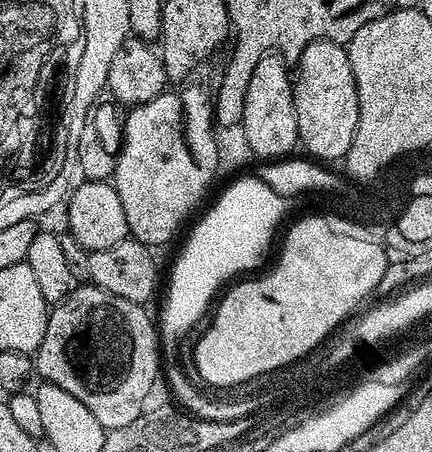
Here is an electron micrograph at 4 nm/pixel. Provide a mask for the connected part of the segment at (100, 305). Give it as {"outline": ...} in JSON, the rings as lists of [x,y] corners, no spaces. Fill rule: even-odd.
{"outline":[[[77,285],[64,300],[56,304],[49,312],[49,320],[47,321],[47,329],[43,333],[43,341],[35,352],[36,374],[41,375],[40,378],[44,382],[59,385],[63,389],[67,389],[67,393],[71,393],[71,397],[76,397],[79,401],[83,401],[83,405],[87,405],[87,409],[91,409],[91,414],[95,416],[95,421],[99,421],[99,425],[103,425],[109,431],[119,429],[120,426],[130,425],[146,410],[145,402],[148,401],[149,394],[152,393],[157,379],[159,383],[159,368],[163,363],[163,355],[159,350],[159,331],[155,326],[154,316],[152,319],[145,310],[146,308],[142,304],[132,303],[123,297],[115,297],[115,293],[107,293],[96,285]]]}

